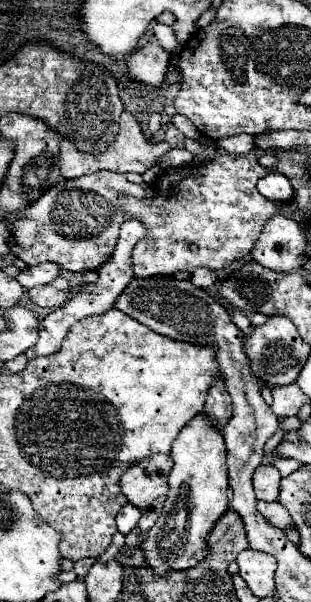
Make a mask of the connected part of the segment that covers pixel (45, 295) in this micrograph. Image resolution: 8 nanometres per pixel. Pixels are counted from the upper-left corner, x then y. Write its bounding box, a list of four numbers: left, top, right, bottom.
[28,275,70,307]

